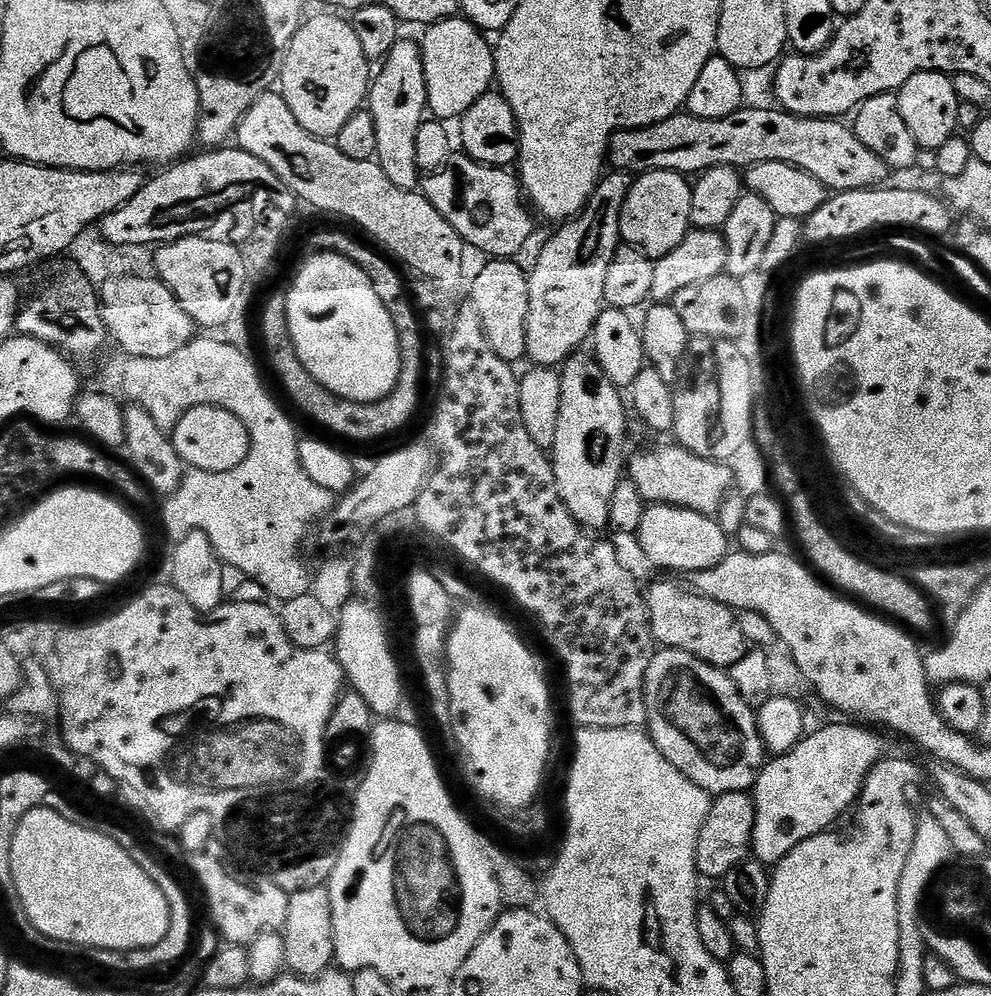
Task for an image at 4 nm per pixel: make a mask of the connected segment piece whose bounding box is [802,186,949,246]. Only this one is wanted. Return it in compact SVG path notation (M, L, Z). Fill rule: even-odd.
M877 186L862 190L850 190L829 195L814 214L803 221L803 235L812 246L832 244L834 238L864 231L874 224L919 224L933 231L943 231L948 226L944 210L949 206L941 197L930 197L917 191L903 191L889 186Z

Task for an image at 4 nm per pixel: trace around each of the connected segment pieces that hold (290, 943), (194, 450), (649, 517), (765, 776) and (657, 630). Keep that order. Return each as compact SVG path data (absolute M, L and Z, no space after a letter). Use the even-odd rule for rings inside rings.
M327 887L307 888L289 895L282 935L286 946L286 968L289 973L315 978L333 967L336 959L334 914L330 910L330 894Z
M209 404L187 410L170 435L185 465L200 474L234 470L246 458L251 446L251 436L244 423L230 414L230 410Z
M669 504L645 507L642 526L638 533L639 540L640 548L650 563L685 574L718 566L730 551L730 538L722 530L722 526L718 526L715 518L694 514L694 510L675 508Z
M856 722L844 723L848 724L828 724L817 732L809 731L789 752L773 755L760 771L754 789L756 821L752 835L752 852L761 864L775 866L785 854L797 848L802 842L829 831L835 825L832 823L859 796L861 799L868 783L868 776L874 770L874 766L885 759L884 740L876 733L879 731Z
M656 584L652 589L647 589L652 639L664 648L677 648L715 668L730 670L750 651L748 640L740 629L737 613L725 604L719 604L695 590L685 588L679 588L676 584Z

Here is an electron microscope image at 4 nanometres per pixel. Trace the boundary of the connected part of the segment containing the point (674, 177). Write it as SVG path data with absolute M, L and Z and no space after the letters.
M645 172L633 179L626 206L622 206L620 238L625 245L659 258L670 254L686 238L690 231L692 184L684 180L687 179L678 172Z

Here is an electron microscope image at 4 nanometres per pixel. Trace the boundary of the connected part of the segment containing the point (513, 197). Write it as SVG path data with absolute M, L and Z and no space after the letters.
M456 154L439 170L423 177L422 194L428 199L430 206L434 206L434 210L438 210L438 214L442 214L446 222L450 222L452 229L459 234L469 249L477 248L478 251L485 252L485 257L488 258L516 258L532 236L533 213L526 203L519 179L510 173L508 168L479 164L468 156Z

